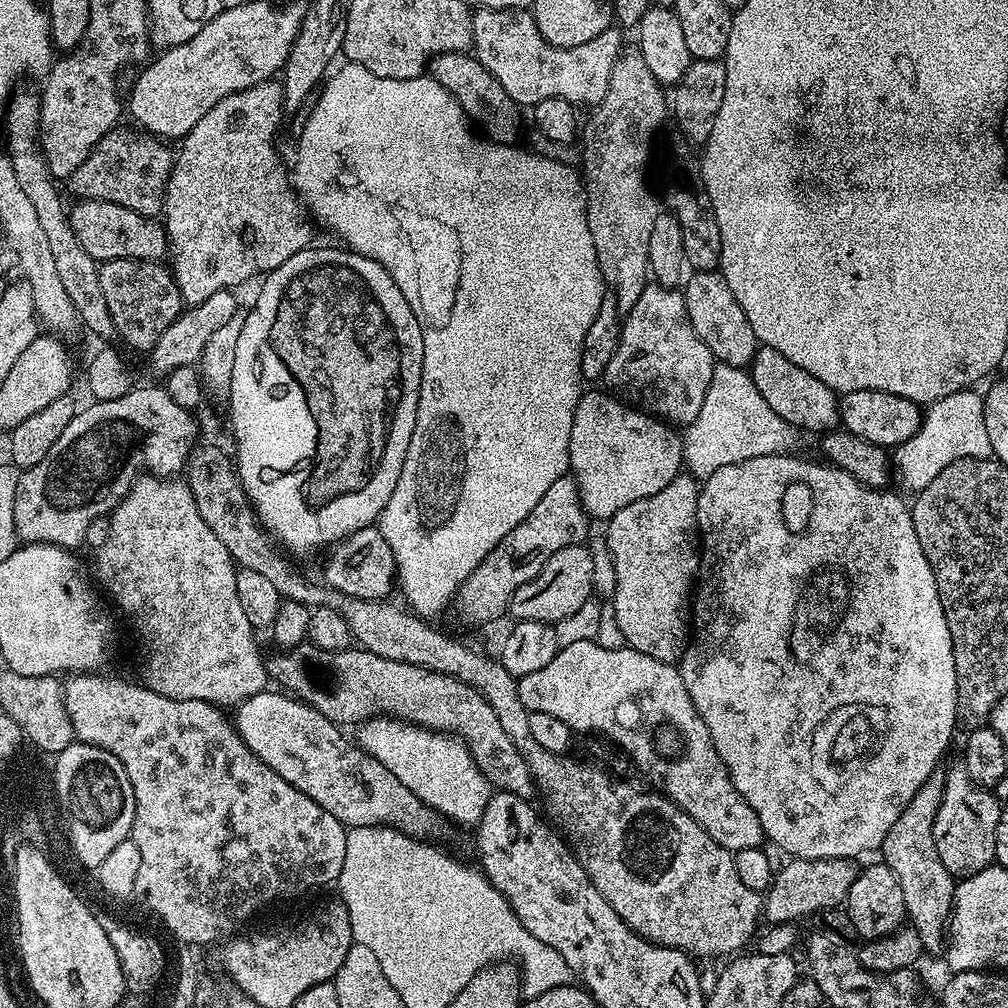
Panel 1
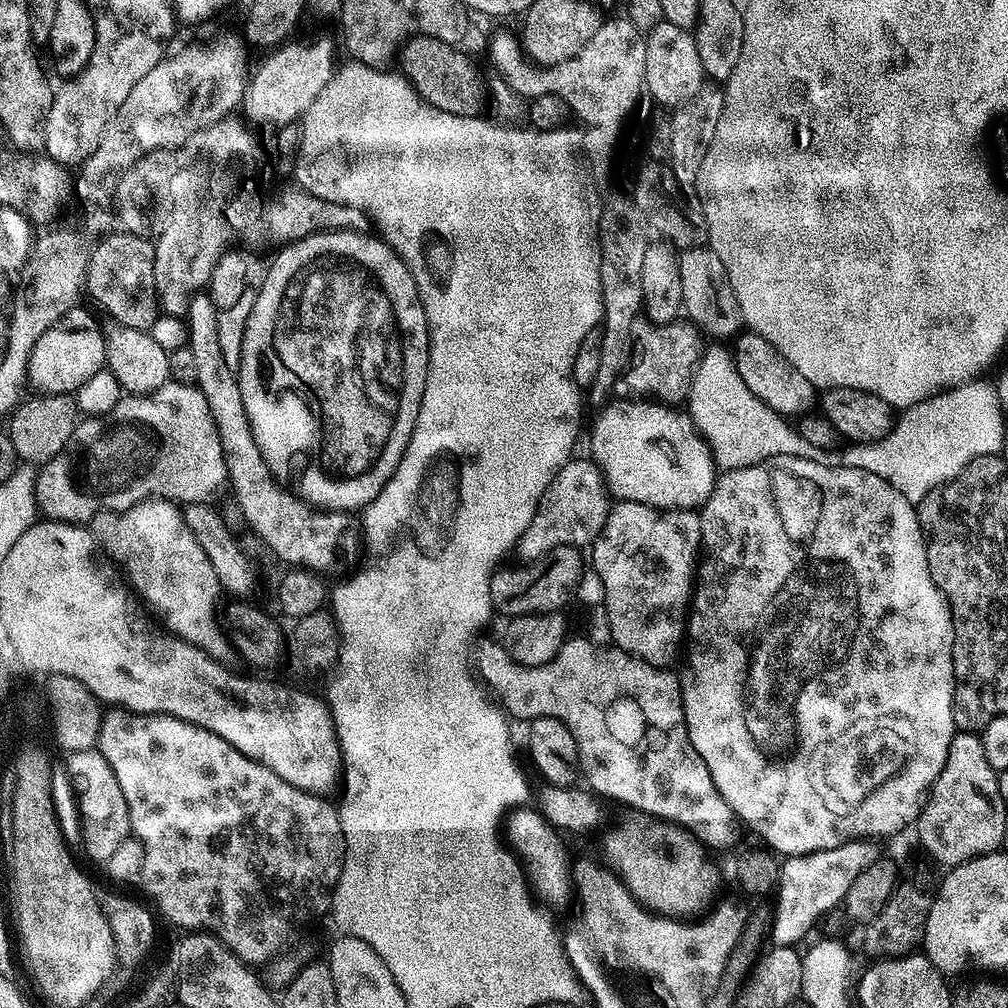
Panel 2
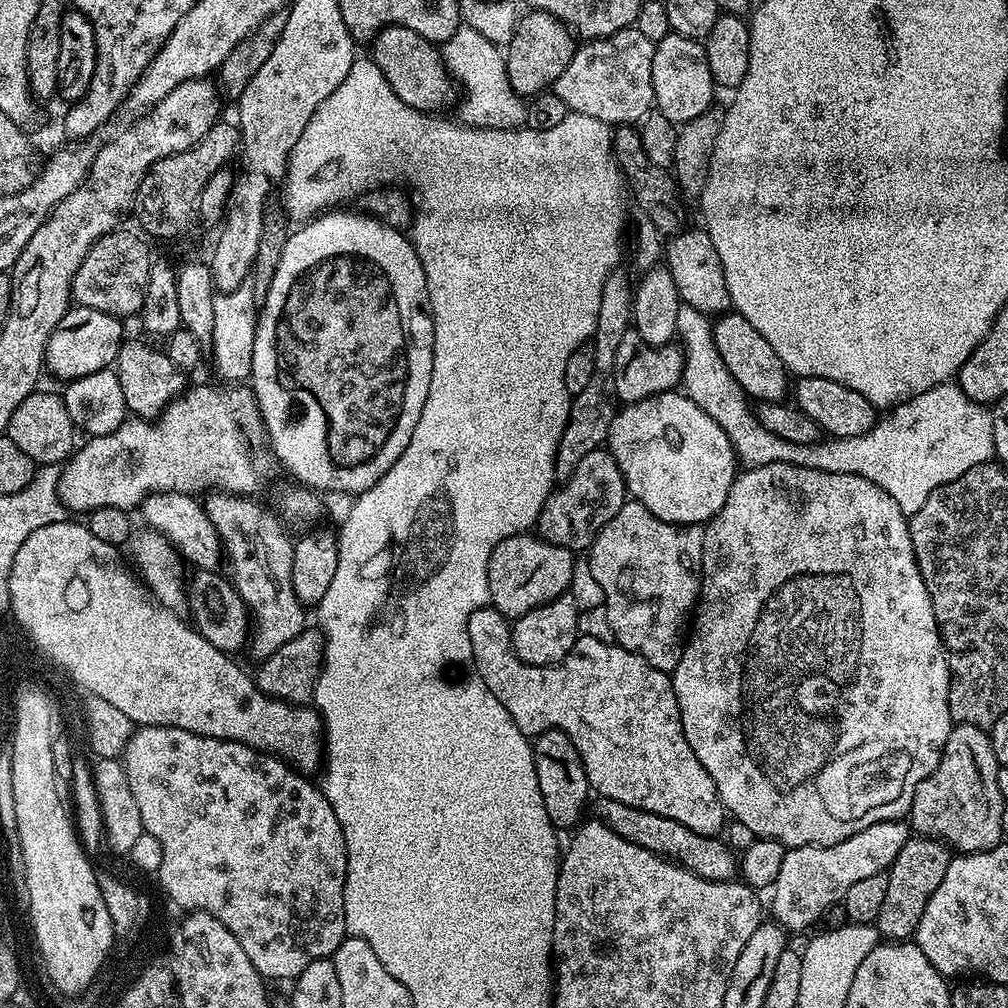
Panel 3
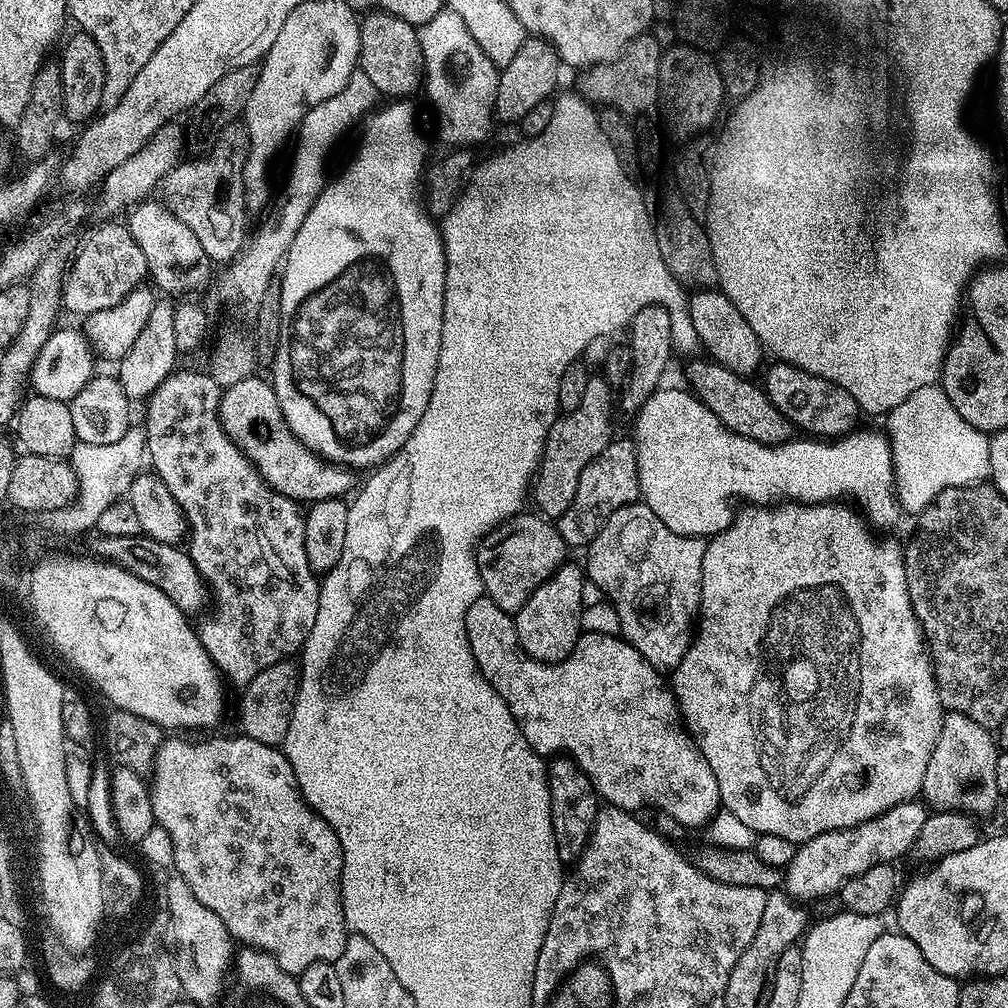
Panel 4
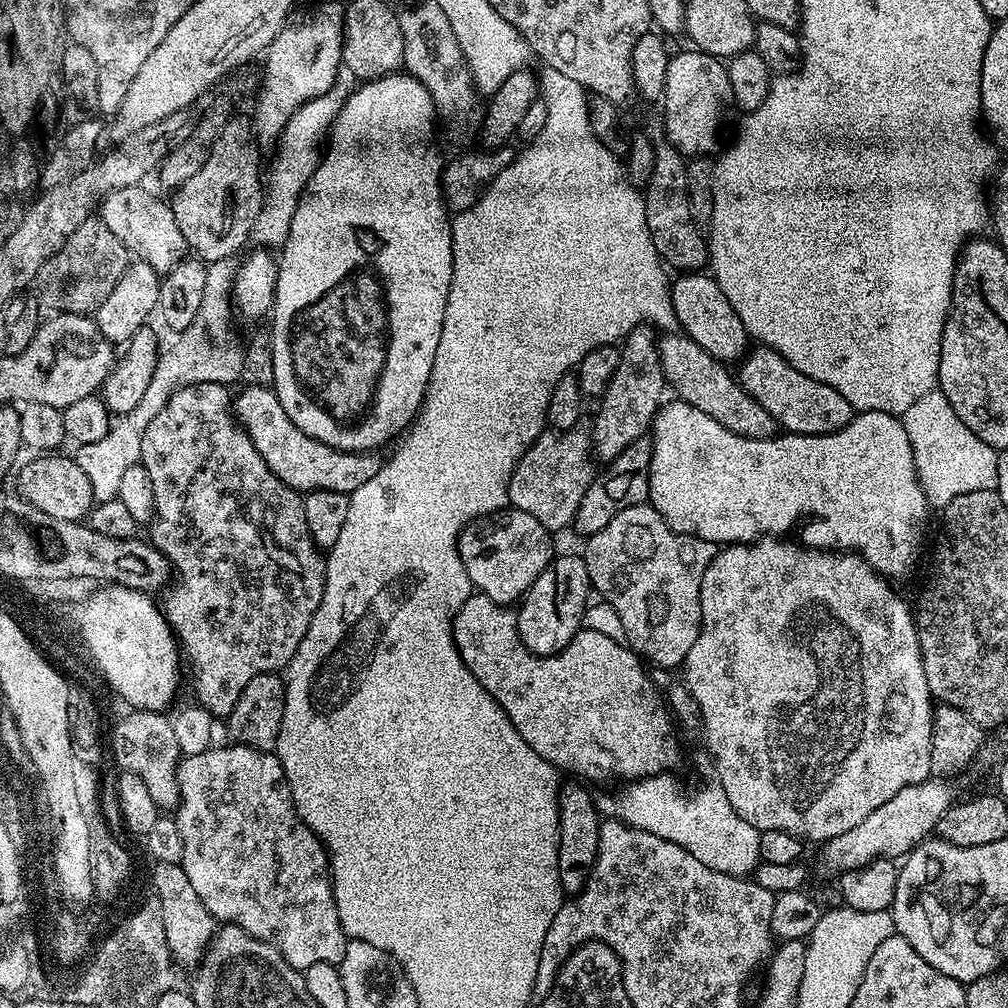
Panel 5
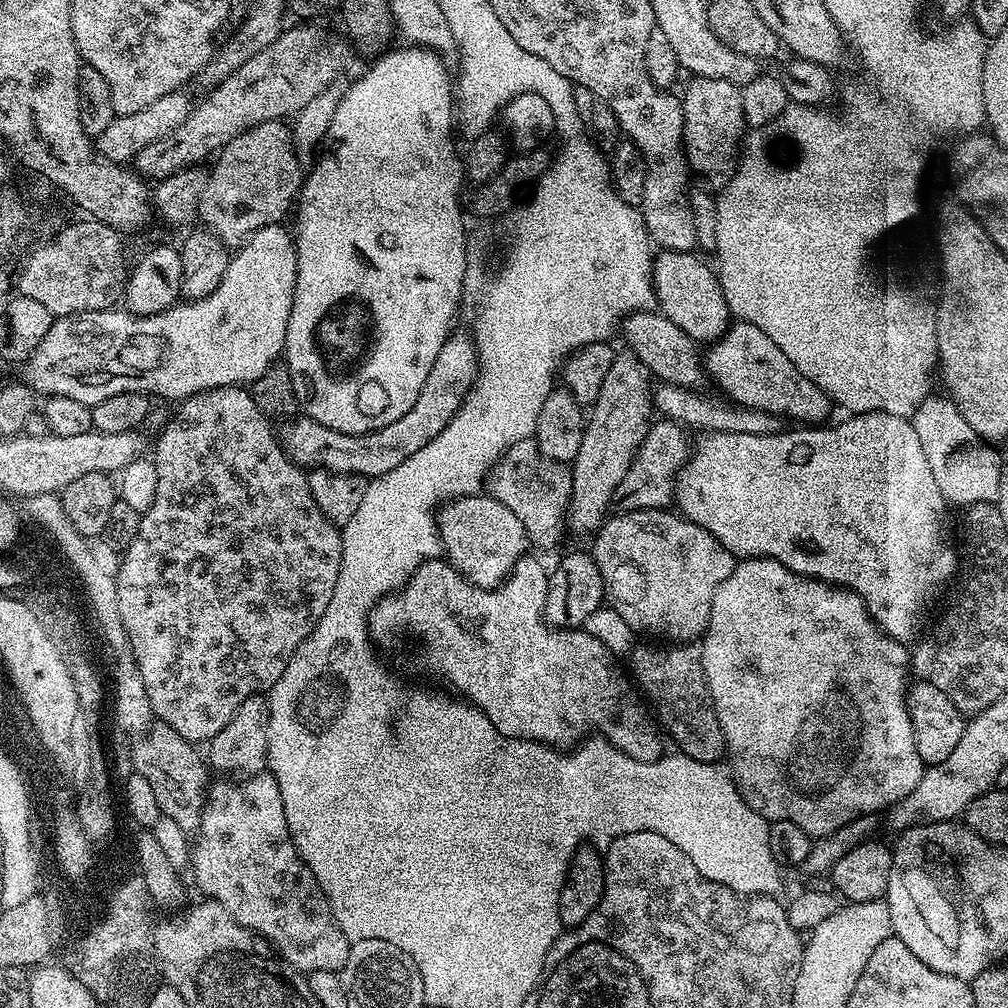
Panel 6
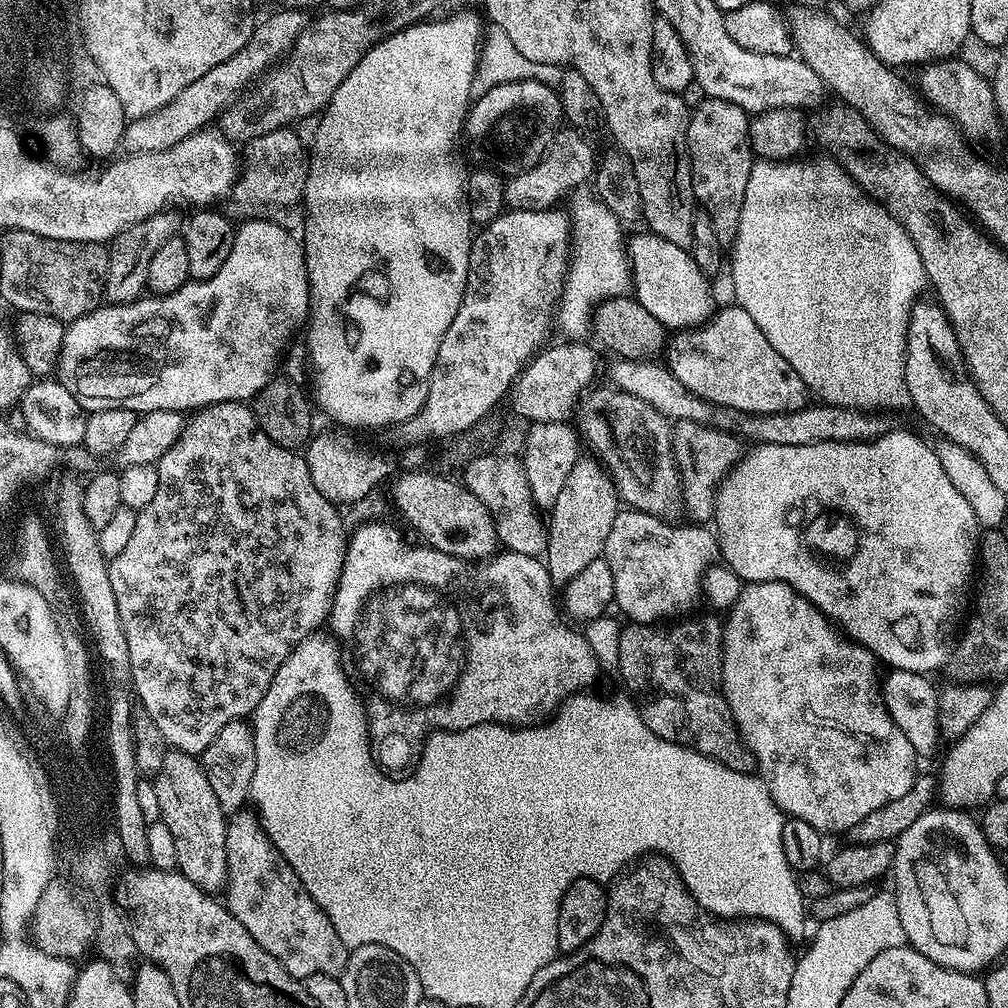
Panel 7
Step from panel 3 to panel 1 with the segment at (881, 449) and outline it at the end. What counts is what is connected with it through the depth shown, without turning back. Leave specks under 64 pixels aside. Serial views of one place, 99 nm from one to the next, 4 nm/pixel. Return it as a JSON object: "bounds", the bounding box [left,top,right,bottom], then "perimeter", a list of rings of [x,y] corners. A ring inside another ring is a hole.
{"bounds":[683,363,992,494],"perimeter":[[[717,363],[712,378],[716,382],[732,380],[732,400],[710,398],[702,402],[698,418],[694,418],[694,422],[683,429],[683,467],[695,476],[697,481],[710,478],[710,474],[714,474],[714,470],[722,470],[722,466],[734,466],[734,462],[788,454],[795,449],[792,447],[796,444],[797,429],[778,418],[774,410],[770,410],[766,398],[762,398],[762,394],[758,394],[758,386],[754,386],[751,371]],[[973,389],[950,394],[927,405],[914,438],[902,442],[894,452],[894,472],[912,494],[921,492],[950,462],[964,457],[987,459],[992,453],[990,438],[987,437],[985,406],[983,397]]]}

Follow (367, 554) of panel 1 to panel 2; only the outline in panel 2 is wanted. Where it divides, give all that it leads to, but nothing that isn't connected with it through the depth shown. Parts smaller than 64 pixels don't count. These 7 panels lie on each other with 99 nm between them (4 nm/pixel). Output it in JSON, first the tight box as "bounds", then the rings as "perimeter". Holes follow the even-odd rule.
{"bounds":[186,293,348,574],"perimeter":[[[197,293],[188,307],[186,323],[188,325],[188,344],[194,354],[194,363],[198,378],[195,385],[200,389],[206,406],[214,418],[218,438],[224,455],[224,471],[227,483],[232,483],[232,492],[236,495],[236,504],[244,515],[244,520],[256,531],[256,536],[277,556],[285,560],[288,566],[296,570],[307,570],[325,574],[340,560],[340,547],[348,540],[348,516],[331,510],[312,511],[306,507],[291,491],[278,488],[274,474],[266,466],[250,430],[246,412],[242,406],[240,381],[233,369],[223,358],[218,342],[217,318],[219,311],[207,293]]]}

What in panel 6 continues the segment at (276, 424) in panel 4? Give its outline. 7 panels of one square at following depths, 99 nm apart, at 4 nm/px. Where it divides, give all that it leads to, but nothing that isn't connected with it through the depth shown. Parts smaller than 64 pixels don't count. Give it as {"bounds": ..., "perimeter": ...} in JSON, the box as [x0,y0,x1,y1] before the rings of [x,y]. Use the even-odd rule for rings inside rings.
{"bounds":[282,331,477,478],"perimeter":[[[453,331],[442,350],[438,350],[438,358],[434,358],[434,366],[430,366],[426,382],[422,382],[422,394],[418,394],[418,402],[414,402],[414,406],[410,406],[410,410],[398,418],[398,422],[390,422],[366,434],[342,434],[338,430],[330,430],[330,426],[322,426],[322,422],[314,418],[297,415],[285,423],[288,425],[284,428],[284,436],[282,432],[282,443],[288,459],[305,470],[325,468],[328,472],[365,478],[390,474],[390,470],[402,466],[410,454],[422,450],[426,442],[442,434],[472,389],[477,367],[476,345],[472,343],[471,335],[467,331]]]}

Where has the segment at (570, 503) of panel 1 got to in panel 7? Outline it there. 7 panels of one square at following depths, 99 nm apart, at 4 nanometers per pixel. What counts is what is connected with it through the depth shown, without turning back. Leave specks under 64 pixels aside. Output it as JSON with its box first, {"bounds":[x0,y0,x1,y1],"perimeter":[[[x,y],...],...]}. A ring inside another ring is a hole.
{"bounds":[672,420,742,526],"perimeter":[[[677,420],[672,424],[672,454],[676,457],[677,469],[682,473],[682,496],[684,492],[684,504],[688,507],[689,521],[704,526],[713,519],[716,489],[725,472],[740,458],[742,454],[740,444],[741,441],[732,433],[724,432],[721,428],[711,428],[709,424],[699,424],[689,420]]]}

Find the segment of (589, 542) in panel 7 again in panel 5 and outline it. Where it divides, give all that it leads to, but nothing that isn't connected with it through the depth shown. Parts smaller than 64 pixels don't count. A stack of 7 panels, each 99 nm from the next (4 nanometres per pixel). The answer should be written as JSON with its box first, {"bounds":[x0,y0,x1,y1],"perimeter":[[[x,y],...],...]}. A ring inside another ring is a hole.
{"bounds":[590,323,666,462],"perimeter":[[[647,323],[630,330],[630,334],[622,341],[619,353],[618,366],[598,400],[600,409],[596,412],[596,426],[590,430],[592,450],[597,461],[611,462],[622,454],[622,450],[626,450],[626,446],[630,446],[630,442],[641,439],[651,429],[665,399],[666,385],[658,336]]]}

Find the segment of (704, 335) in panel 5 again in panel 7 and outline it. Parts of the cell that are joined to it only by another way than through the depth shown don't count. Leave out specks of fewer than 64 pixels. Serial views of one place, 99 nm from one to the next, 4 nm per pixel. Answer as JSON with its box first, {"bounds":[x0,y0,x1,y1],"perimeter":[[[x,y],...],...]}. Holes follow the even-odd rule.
{"bounds":[627,230,714,330],"perimeter":[[[641,230],[636,237],[627,241],[628,258],[632,265],[632,288],[634,289],[634,298],[658,322],[662,322],[665,329],[668,330],[687,330],[702,324],[707,324],[714,315],[712,308],[712,288],[709,277],[705,276],[704,271],[697,266],[692,257],[691,251],[682,246],[674,246],[674,242],[666,242],[666,238],[656,236],[654,233]]]}

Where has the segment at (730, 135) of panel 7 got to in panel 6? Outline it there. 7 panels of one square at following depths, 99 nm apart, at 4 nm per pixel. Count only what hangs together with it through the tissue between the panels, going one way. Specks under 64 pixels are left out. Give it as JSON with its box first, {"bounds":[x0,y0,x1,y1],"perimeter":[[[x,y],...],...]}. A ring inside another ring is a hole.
{"bounds":[682,76,746,186],"perimeter":[[[701,76],[689,79],[689,84],[682,91],[684,106],[684,157],[688,160],[688,167],[696,172],[709,185],[723,186],[736,173],[738,157],[742,152],[742,141],[746,135],[744,123],[744,107],[740,97],[741,89],[737,85],[726,82],[722,78],[702,78]]]}

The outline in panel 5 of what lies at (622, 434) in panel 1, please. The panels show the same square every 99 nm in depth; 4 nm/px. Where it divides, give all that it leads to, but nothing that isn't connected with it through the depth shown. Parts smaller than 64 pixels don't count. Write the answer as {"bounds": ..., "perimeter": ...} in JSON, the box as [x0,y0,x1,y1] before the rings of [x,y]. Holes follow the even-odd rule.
{"bounds":[647,398,930,578],"perimeter":[[[672,398],[672,401],[670,400],[656,413],[656,419],[653,420],[650,429],[652,457],[648,471],[647,503],[651,504],[654,510],[658,510],[658,514],[662,514],[662,518],[675,532],[684,532],[687,536],[697,536],[717,546],[751,544],[753,540],[761,538],[783,537],[803,516],[816,516],[800,532],[799,539],[804,547],[854,552],[861,556],[874,571],[879,572],[885,578],[907,574],[908,567],[911,566],[912,559],[916,556],[916,536],[920,536],[924,532],[924,519],[927,518],[928,512],[930,513],[930,505],[924,496],[924,487],[921,486],[916,477],[910,440],[906,438],[904,421],[901,417],[891,416],[888,412],[856,412],[845,428],[829,432],[826,436],[777,434],[770,440],[759,440],[758,438],[739,436],[726,430],[726,426],[714,422],[714,418],[710,418],[710,414],[702,414],[702,410],[690,406],[682,399]]]}

